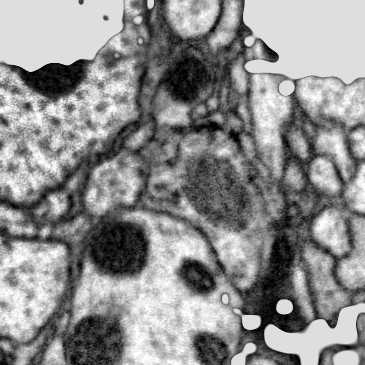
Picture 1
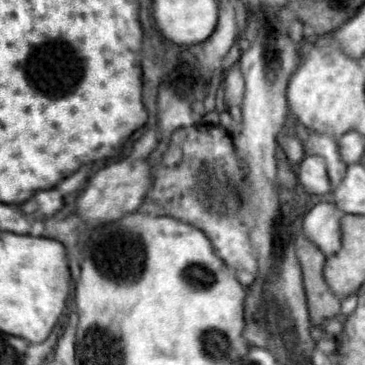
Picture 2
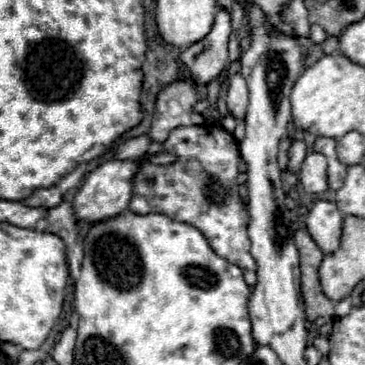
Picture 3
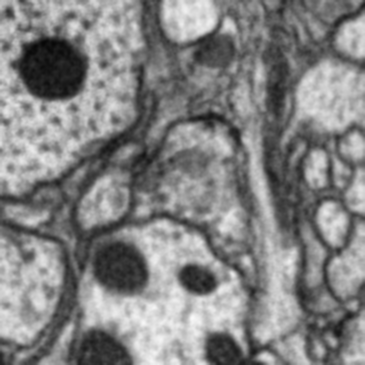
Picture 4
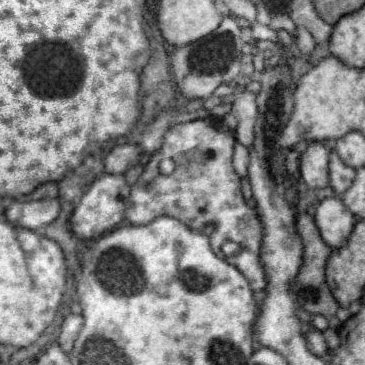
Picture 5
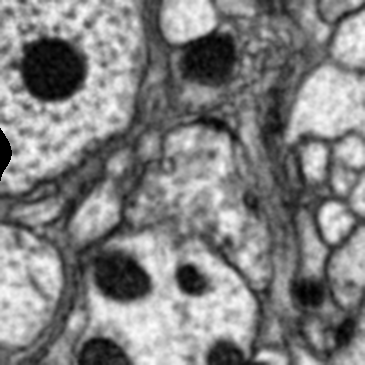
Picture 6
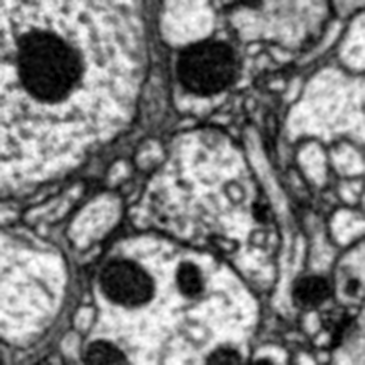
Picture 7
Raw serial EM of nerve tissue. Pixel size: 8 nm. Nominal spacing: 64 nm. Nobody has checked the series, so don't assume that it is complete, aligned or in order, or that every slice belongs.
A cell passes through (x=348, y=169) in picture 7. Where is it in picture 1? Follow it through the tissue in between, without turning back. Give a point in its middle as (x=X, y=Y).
(x=362, y=140)

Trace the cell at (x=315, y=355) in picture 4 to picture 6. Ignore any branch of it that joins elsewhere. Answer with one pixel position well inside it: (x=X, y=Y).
(x=315, y=336)

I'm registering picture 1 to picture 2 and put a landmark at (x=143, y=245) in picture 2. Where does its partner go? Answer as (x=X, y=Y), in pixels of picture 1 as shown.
(x=142, y=241)

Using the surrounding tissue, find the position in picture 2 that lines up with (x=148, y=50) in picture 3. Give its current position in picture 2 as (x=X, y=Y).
(x=146, y=46)

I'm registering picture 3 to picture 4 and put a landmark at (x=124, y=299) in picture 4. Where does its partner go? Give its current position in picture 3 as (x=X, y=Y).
(x=122, y=305)

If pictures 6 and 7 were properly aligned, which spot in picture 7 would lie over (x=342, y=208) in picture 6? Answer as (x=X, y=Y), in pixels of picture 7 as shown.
(x=352, y=214)

